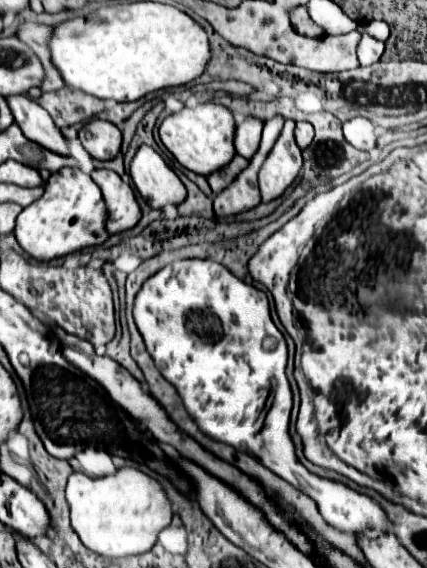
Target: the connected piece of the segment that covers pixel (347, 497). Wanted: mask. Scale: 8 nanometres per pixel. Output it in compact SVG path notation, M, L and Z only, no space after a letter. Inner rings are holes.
M194 258L194 260L178 260L178 262L168 264L168 266L162 268L158 274L154 274L150 280L146 280L146 284L142 284L142 288L140 288L140 292L138 292L136 300L134 300L134 322L136 322L136 326L138 326L138 332L140 332L142 338L144 338L146 350L150 352L156 368L162 372L162 376L164 376L166 380L170 380L170 382L176 386L178 394L182 396L182 402L184 402L186 410L190 412L190 416L196 420L196 424L200 426L200 430L202 430L204 434L208 434L208 436L212 436L214 440L220 440L220 442L224 442L224 444L230 444L230 446L234 446L234 448L240 450L240 452L248 452L248 454L254 454L256 458L260 458L260 462L262 462L266 468L270 468L274 474L278 474L280 478L284 478L286 482L290 482L292 486L296 486L300 492L304 492L306 496L310 496L310 498L318 504L318 510L322 512L322 516L324 516L324 520L326 520L328 524L332 524L332 526L336 526L336 528L340 528L340 530L344 530L344 532L348 532L348 534L366 532L368 538L378 538L382 532L388 532L390 522L386 520L384 510L382 510L372 498L358 494L356 490L348 488L348 486L342 484L342 482L328 480L328 478L322 478L322 476L318 476L318 474L312 474L312 472L298 460L296 448L294 448L294 444L292 444L292 436L290 436L290 432L288 432L288 428L290 428L290 412L292 412L292 390L290 390L290 384L288 384L286 372L284 372L284 370L286 370L286 340L284 340L282 332L276 328L276 324L274 324L272 318L270 318L268 298L266 298L264 292L256 290L254 286L246 284L244 280L238 280L236 276L232 276L232 274L228 272L228 268L224 268L222 264L218 264L218 262L214 262L214 260L196 260L196 258ZM272 384L276 384L276 390L274 390L272 406L270 406L270 410L268 410L268 412L270 412L270 420L264 420L264 422L258 426L256 422L260 420L260 414L262 414L262 410L264 410L264 406L266 406L266 400L268 400L270 394L272 394Z

